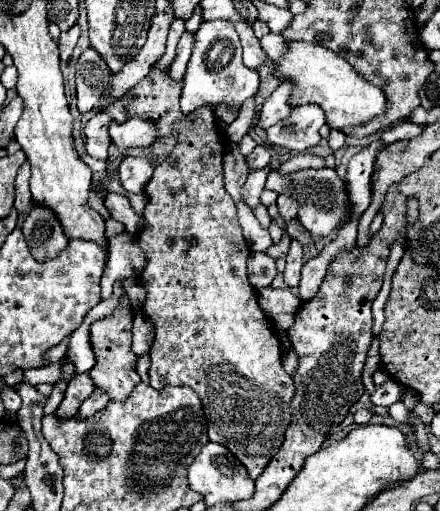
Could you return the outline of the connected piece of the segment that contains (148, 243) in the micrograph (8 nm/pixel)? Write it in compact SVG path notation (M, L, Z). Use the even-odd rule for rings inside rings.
M154 64L154 68L150 68L150 72L142 78L138 88L130 88L130 92L126 92L126 96L122 96L122 100L120 100L124 104L124 108L126 108L126 118L144 116L146 120L156 124L156 128L158 128L156 142L166 138L170 132L178 132L178 144L174 144L174 148L168 152L168 156L162 162L156 164L154 174L152 174L152 178L148 180L148 184L144 188L144 194L148 196L148 204L144 208L144 222L146 224L144 224L142 232L138 234L138 244L140 244L142 252L146 254L146 266L144 266L144 270L138 276L140 284L146 288L146 300L144 300L142 310L150 318L150 322L154 324L154 332L156 332L156 338L154 338L154 344L152 344L152 350L150 350L150 362L152 362L150 364L150 372L148 372L150 374L150 386L156 388L156 390L162 390L166 386L188 386L188 388L194 388L196 394L202 400L202 408L204 408L204 414L208 418L208 438L212 442L224 444L234 456L238 456L238 460L248 468L250 478L256 480L260 476L260 472L266 468L266 464L274 458L278 448L282 446L284 432L290 426L290 400L294 398L294 380L282 368L282 346L280 346L278 332L276 332L274 324L262 312L262 308L260 308L260 304L256 300L256 290L248 282L246 262L250 258L250 248L246 244L246 238L242 234L242 228L240 228L240 222L238 222L238 216L236 216L236 204L234 204L232 196L224 188L224 154L226 154L226 144L228 142L226 142L218 122L216 122L214 108L196 108L194 112L190 112L190 116L182 116L182 110L178 108L178 92L182 92L182 80L168 78L166 72L170 72L170 70L168 68L160 70Z

